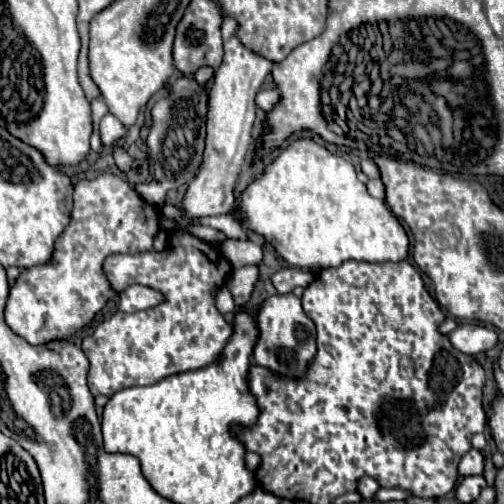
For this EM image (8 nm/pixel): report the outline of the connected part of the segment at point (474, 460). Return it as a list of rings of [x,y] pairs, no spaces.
[[[472,448],[468,454],[462,456],[458,472],[460,472],[460,476],[478,476],[478,474],[482,474],[482,468],[484,468],[482,454]]]

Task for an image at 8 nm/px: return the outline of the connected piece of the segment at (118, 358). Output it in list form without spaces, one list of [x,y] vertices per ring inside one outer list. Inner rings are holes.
[[[186,230],[170,232],[170,242],[162,252],[110,254],[104,260],[104,276],[114,292],[130,288],[134,282],[158,290],[162,302],[154,308],[122,314],[116,312],[98,324],[92,336],[82,340],[82,352],[90,360],[88,386],[94,396],[112,396],[130,386],[146,386],[178,372],[198,370],[216,362],[232,336],[232,326],[214,304],[216,292],[232,274],[232,264],[220,248],[192,236]]]

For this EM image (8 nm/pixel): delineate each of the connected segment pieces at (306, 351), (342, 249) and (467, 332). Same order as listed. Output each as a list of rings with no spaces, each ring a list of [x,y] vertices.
[[[274,294],[262,302],[256,314],[258,340],[254,344],[254,362],[282,376],[298,376],[304,372],[308,362],[316,354],[316,328],[314,322],[304,314],[300,298],[290,294]]]
[[[312,138],[292,140],[264,168],[262,176],[248,184],[240,196],[236,220],[272,244],[274,250],[286,260],[286,264],[294,268],[330,268],[340,266],[346,260],[384,262],[404,260],[408,256],[408,236],[386,202],[368,194],[366,186],[356,178],[352,162],[332,154]]]
[[[458,324],[458,328],[448,334],[448,340],[456,350],[474,356],[478,352],[492,350],[498,342],[498,336],[492,328],[480,324]]]

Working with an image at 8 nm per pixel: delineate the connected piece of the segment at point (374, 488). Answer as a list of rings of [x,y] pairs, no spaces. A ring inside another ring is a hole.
[[[364,476],[360,482],[358,482],[358,492],[364,496],[364,498],[372,498],[376,492],[378,492],[378,482],[374,478],[368,478]]]

